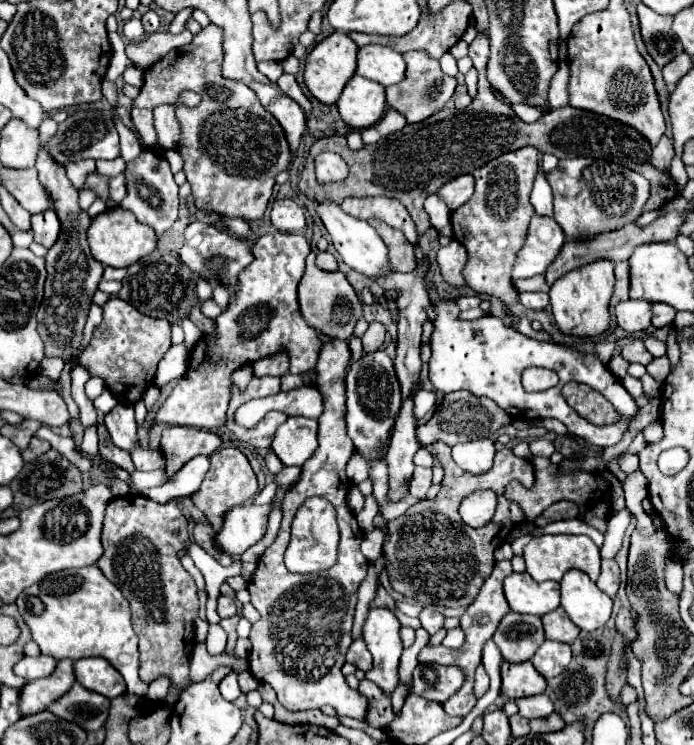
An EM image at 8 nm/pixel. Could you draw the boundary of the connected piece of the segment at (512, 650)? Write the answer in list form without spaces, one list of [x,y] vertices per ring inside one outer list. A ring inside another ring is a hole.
[[[510,612],[502,618],[492,640],[506,662],[518,664],[530,660],[546,636],[538,616]]]

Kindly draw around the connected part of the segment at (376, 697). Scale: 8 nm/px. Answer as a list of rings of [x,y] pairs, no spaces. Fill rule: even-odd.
[[[364,678],[360,682],[360,694],[364,694],[370,702],[370,710],[368,710],[368,724],[370,726],[376,726],[376,728],[382,728],[386,726],[388,720],[392,720],[392,704],[390,704],[390,696],[388,694],[382,694],[382,688],[378,688],[374,682],[370,682],[368,678]],[[368,688],[372,690],[368,690]]]

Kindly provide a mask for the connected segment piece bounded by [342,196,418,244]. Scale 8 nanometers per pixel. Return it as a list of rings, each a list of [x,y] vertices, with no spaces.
[[[346,198],[342,202],[344,212],[360,218],[360,220],[370,220],[370,218],[380,218],[386,224],[390,224],[392,228],[398,228],[406,234],[410,244],[418,242],[418,234],[414,228],[414,222],[408,214],[408,210],[398,202],[398,200],[390,200],[390,198]]]

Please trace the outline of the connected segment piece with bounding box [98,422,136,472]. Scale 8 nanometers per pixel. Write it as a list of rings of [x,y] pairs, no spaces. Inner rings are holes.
[[[104,422],[98,424],[98,440],[100,440],[100,450],[98,452],[100,452],[102,458],[106,458],[108,462],[112,462],[112,464],[116,464],[116,466],[120,466],[120,468],[124,468],[128,472],[134,472],[136,470],[134,464],[132,464],[130,454],[126,450],[120,450],[118,446],[112,444],[110,434],[108,434],[106,426],[104,426]]]

